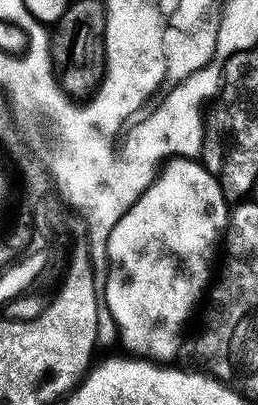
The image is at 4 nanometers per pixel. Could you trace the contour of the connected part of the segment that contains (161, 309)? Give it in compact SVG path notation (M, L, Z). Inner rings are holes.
M171 158L161 165L153 182L139 194L136 202L118 217L115 224L109 225L106 256L110 262L104 308L110 311L118 327L118 336L130 351L127 353L151 362L173 361L170 359L178 352L182 327L211 283L210 263L214 260L214 247L217 244L219 247L220 233L227 224L228 205L219 177L213 176L205 163L197 159Z

